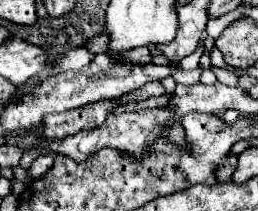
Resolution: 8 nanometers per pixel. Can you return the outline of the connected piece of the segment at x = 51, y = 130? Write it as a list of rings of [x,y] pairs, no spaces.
[[[96,101],[96,103],[90,103],[88,107],[78,107],[72,111],[64,111],[60,115],[48,115],[48,119],[44,121],[44,125],[46,125],[44,137],[50,137],[50,139],[66,137],[66,135],[74,135],[74,131],[98,127],[100,123],[104,123],[104,119],[112,107],[114,107],[114,103]]]

